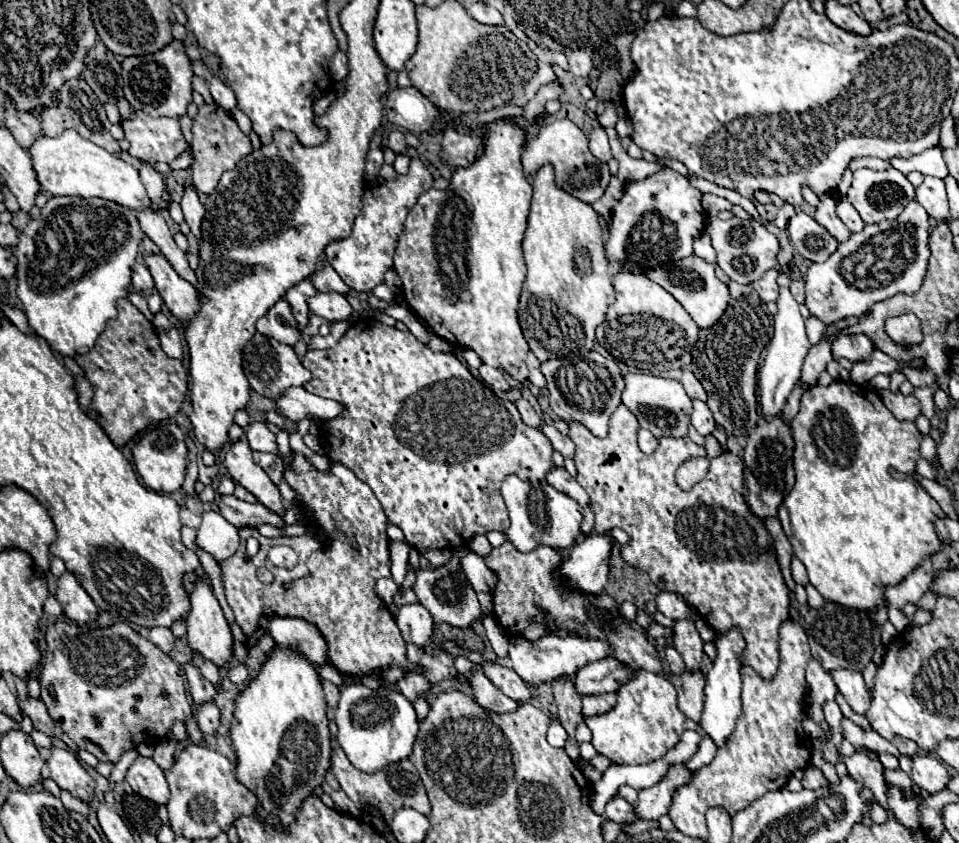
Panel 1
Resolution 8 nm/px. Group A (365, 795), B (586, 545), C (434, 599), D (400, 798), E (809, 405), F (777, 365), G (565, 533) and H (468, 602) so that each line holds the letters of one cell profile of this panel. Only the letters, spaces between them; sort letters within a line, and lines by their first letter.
A D
B
C H
E
F
G

